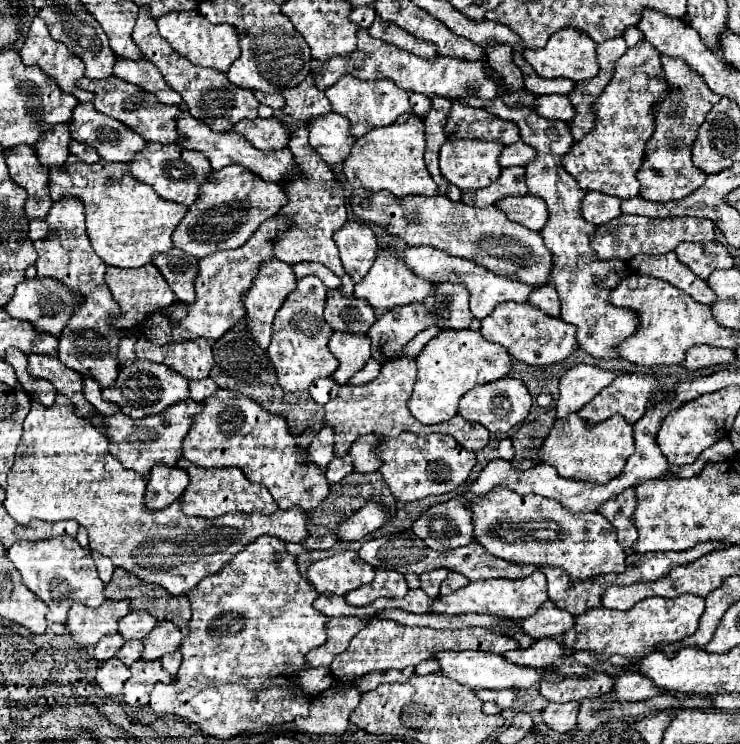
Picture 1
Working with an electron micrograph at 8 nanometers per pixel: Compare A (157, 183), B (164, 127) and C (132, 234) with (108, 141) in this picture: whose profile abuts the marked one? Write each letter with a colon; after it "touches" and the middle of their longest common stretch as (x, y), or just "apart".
A: touches (138, 153)
B: touches (119, 121)
C: touches (114, 161)

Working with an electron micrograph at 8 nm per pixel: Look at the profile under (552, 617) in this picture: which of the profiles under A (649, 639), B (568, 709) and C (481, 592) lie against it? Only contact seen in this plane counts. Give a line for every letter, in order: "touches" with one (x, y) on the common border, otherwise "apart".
A: touches (572, 626)
B: apart
C: touches (536, 611)

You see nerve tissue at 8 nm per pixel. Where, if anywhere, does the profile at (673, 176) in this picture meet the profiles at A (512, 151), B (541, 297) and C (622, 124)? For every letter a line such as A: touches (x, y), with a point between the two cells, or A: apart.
A: apart
B: apart
C: touches (654, 124)

